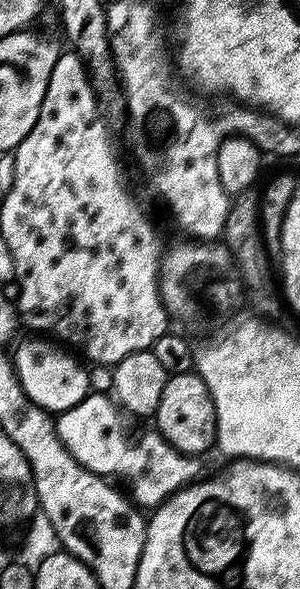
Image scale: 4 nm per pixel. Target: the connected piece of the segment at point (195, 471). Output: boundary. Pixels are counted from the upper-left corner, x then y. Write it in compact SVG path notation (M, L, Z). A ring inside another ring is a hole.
M92 391L71 409L58 413L55 432L65 450L69 450L72 458L85 466L85 470L104 478L124 480L131 487L130 499L143 510L158 508L174 492L180 492L204 475L199 456L178 452L157 430L143 432L134 440L127 433L123 419L124 413L110 395Z

